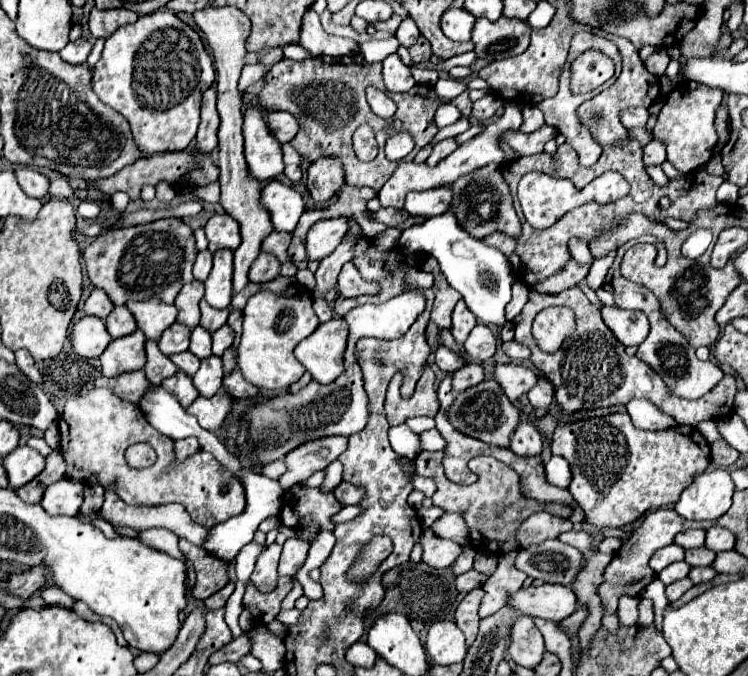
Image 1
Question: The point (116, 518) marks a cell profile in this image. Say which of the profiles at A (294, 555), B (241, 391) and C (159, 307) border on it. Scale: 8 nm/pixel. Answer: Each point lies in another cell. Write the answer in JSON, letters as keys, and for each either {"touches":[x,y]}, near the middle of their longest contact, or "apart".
{"A":"apart","B":"apart","C":"apart"}

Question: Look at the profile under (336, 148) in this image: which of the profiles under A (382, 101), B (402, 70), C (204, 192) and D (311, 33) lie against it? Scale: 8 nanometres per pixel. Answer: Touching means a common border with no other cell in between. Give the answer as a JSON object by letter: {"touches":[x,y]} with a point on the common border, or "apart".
{"A":{"touches":[369,103]},"B":{"touches":[382,76]},"C":"apart","D":{"touches":[336,56]}}

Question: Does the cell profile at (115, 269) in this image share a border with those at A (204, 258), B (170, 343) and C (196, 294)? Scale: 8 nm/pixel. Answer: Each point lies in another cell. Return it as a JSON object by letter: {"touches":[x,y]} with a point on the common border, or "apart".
{"A":{"touches":[193,265]},"B":"apart","C":{"touches":[181,289]}}

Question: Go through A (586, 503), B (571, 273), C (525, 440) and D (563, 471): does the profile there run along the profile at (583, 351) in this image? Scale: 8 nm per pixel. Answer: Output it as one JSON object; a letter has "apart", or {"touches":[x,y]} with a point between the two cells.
{"A":{"touches":[687,424]},"B":{"touches":[553,293]},"C":"apart","D":"apart"}

